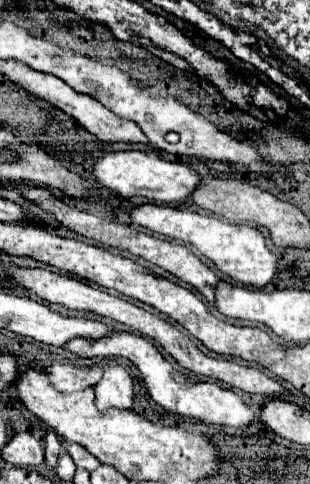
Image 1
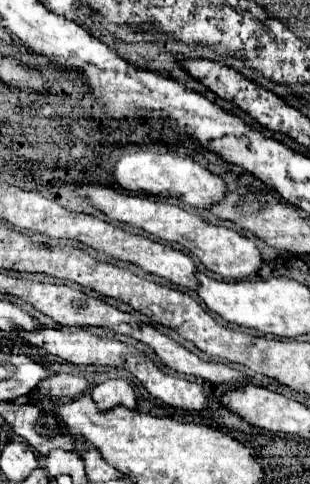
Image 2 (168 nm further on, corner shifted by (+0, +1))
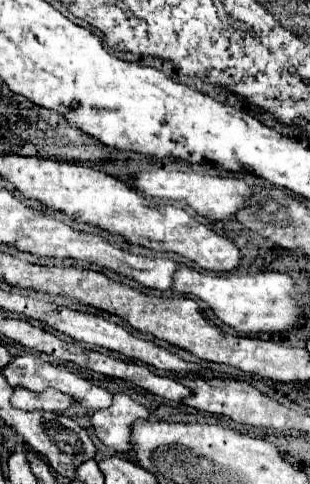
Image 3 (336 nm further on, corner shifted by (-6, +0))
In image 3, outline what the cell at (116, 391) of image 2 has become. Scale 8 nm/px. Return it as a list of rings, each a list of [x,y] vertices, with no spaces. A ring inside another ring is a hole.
[[[114,394],[110,408],[94,412],[90,422],[94,434],[104,446],[108,446],[114,452],[126,454],[128,450],[132,450],[132,442],[130,442],[132,422],[138,418],[146,420],[148,416],[150,412],[142,404],[134,402],[130,396]]]

